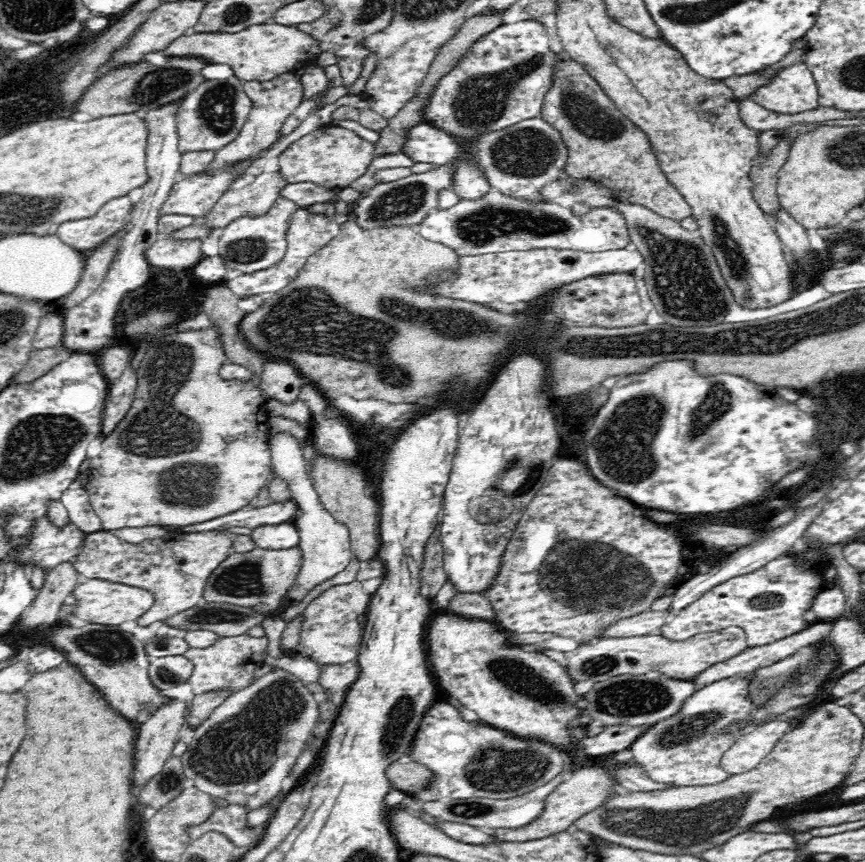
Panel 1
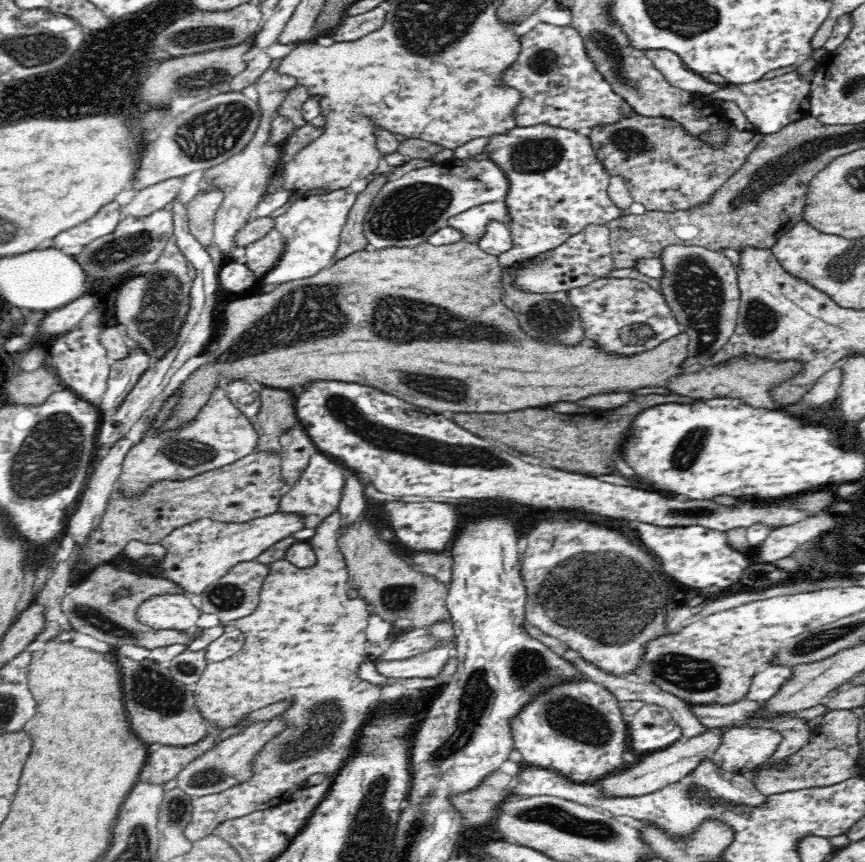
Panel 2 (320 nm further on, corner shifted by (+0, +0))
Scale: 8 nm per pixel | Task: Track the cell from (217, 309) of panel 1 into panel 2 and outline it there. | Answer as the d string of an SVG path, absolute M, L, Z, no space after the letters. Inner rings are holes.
M259 387L260 410L251 419L252 426L259 435L255 452L280 455L280 438L299 424L294 400L295 394L291 389Z

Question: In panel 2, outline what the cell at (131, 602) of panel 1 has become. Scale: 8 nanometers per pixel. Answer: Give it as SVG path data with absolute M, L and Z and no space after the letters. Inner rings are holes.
M182 592L148 597L138 606L136 616L152 629L186 632L196 626L201 613Z

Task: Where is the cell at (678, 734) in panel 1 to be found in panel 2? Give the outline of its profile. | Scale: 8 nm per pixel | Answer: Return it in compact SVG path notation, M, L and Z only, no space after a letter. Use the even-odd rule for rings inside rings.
M769 666L764 671L755 674L746 699L765 704L770 698L774 698L780 692L780 687L792 677L792 668Z

